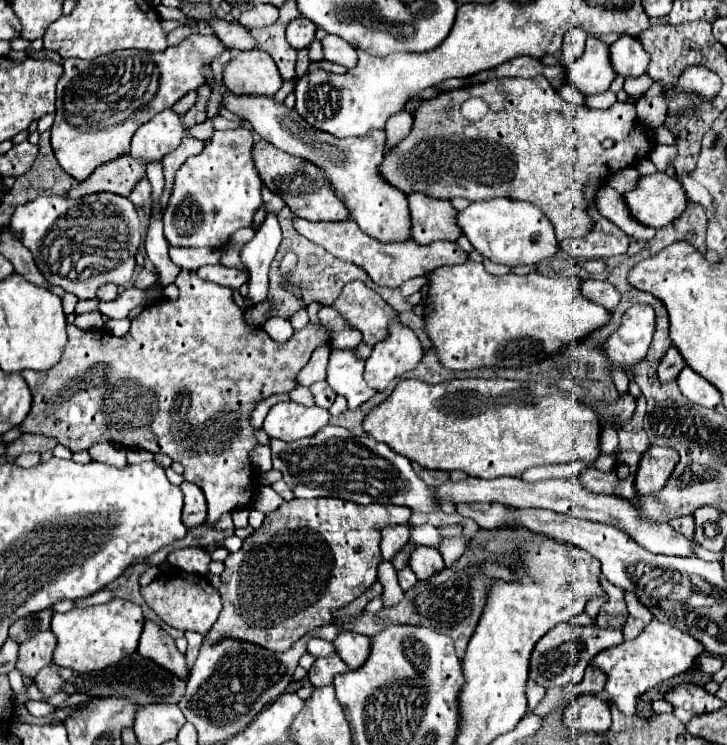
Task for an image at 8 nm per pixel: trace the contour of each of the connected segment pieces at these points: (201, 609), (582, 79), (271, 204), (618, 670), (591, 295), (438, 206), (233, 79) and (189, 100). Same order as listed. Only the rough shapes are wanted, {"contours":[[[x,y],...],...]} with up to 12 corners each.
{"contours":[[[163,570],[141,588],[169,626],[207,634],[221,596],[207,576]],[[587,38],[585,52],[567,72],[583,96],[609,90],[609,44]],[[263,186],[267,212],[279,212],[285,202]],[[653,620],[589,666],[633,716],[647,690],[687,672],[699,640]],[[585,280],[583,296],[617,308],[621,294],[605,280]],[[409,196],[411,236],[419,244],[463,234],[447,200]],[[263,50],[239,52],[223,80],[233,94],[271,96],[283,84]],[[187,92],[173,104],[179,116],[195,104],[195,92]]]}

